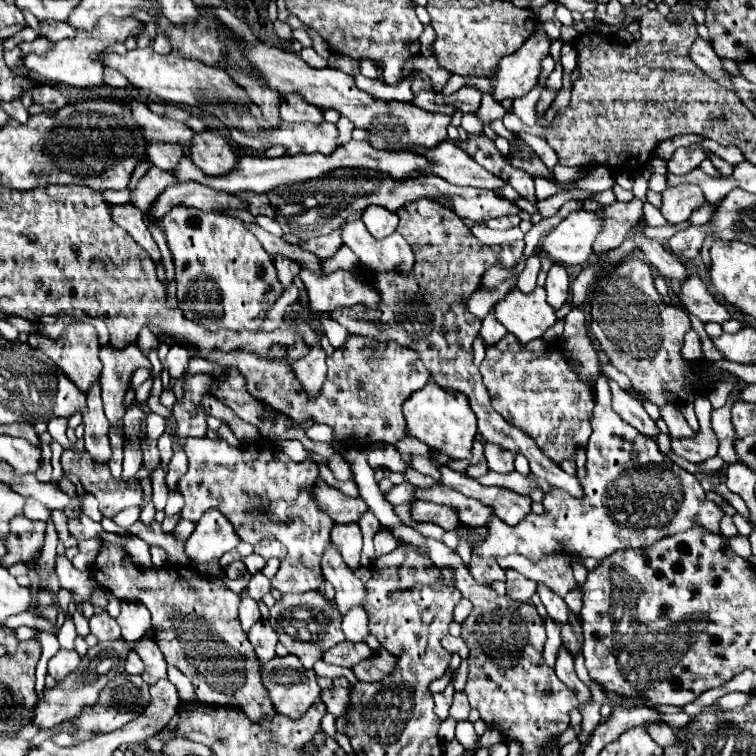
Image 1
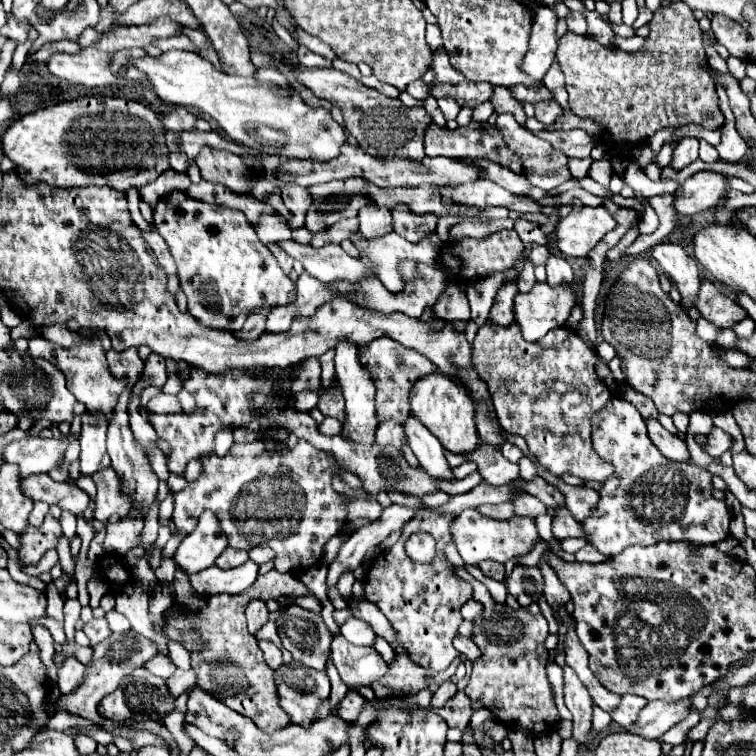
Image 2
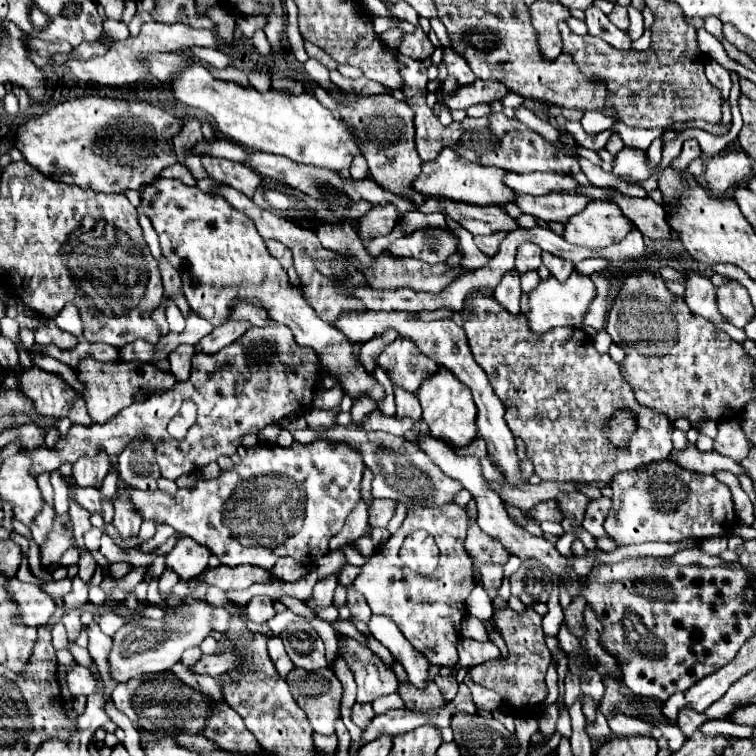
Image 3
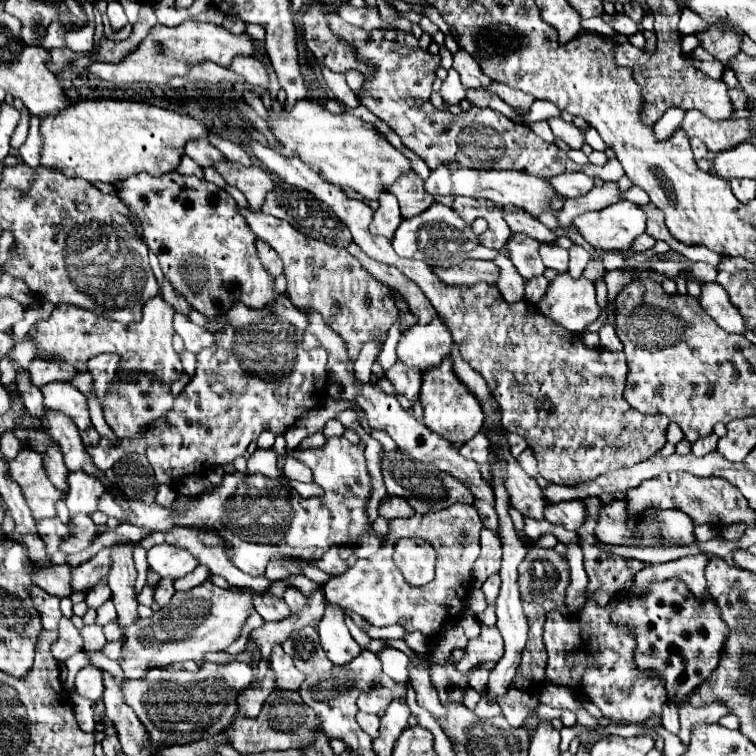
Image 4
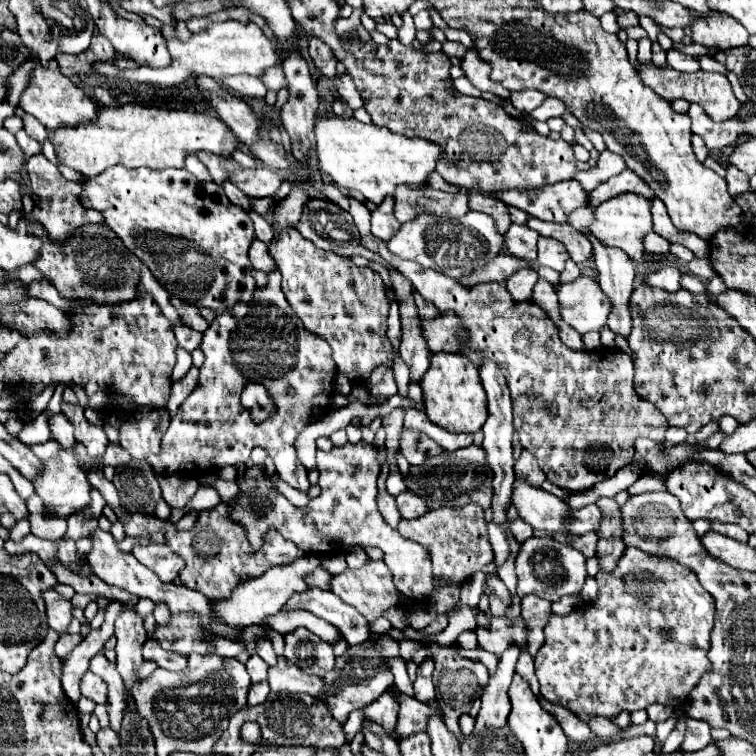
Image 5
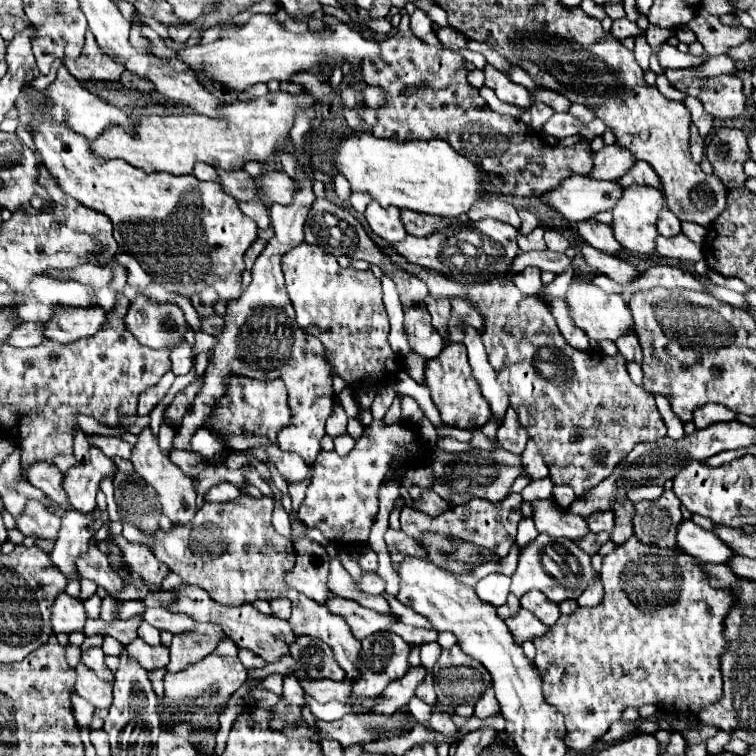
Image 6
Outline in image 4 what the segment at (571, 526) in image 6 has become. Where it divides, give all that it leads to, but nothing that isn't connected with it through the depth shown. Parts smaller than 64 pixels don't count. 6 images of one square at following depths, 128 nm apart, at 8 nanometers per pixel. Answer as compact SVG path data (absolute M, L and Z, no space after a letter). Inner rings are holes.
M504 452L504 456L508 456L508 492L512 508L526 518L544 520L544 510L550 502L542 496L542 488L518 466L510 452Z

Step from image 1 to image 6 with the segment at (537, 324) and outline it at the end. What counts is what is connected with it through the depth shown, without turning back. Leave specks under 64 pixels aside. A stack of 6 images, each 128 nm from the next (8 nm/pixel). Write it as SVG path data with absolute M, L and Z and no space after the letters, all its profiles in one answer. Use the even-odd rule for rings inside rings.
M574 282L566 294L566 302L570 306L572 318L576 322L576 326L580 326L588 338L592 340L610 340L616 342L618 338L626 336L626 332L630 330L630 326L634 324L632 314L628 304L624 302L624 298L620 294L606 294L600 288L592 286L592 284L582 284L582 282Z

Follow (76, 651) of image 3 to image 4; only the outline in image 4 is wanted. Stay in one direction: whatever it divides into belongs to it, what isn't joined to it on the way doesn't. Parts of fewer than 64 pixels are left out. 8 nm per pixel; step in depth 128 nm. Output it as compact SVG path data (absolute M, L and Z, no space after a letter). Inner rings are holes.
M93 653L87 656L94 667L110 672L114 678L121 678L122 682L126 681L126 679L122 677L123 671L118 662L109 659L103 653Z

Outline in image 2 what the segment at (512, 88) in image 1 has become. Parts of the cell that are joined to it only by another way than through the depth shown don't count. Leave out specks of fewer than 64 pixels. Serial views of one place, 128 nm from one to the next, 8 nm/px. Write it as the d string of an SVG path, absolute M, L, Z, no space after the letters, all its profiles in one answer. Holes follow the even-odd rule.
M538 6L532 18L532 36L530 36L530 50L524 56L524 72L528 72L534 80L542 80L548 68L554 62L558 36L556 36L558 16L548 6Z

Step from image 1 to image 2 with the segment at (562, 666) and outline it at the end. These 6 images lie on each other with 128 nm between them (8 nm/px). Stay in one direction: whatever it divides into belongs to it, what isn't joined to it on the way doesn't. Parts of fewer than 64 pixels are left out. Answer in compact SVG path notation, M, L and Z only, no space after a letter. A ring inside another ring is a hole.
M564 666L564 698L566 698L566 706L572 712L572 722L574 722L574 730L572 730L572 738L584 746L586 738L592 730L592 698L588 694L588 690L584 688L584 684L578 680L578 676L574 674L572 668Z

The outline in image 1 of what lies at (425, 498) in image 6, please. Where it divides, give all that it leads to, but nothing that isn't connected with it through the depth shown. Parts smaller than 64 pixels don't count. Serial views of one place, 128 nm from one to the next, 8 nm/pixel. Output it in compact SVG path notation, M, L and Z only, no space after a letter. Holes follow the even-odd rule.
M324 480L316 482L316 500L328 516L338 524L358 524L358 520L370 510L362 496L350 498L340 490L328 486Z

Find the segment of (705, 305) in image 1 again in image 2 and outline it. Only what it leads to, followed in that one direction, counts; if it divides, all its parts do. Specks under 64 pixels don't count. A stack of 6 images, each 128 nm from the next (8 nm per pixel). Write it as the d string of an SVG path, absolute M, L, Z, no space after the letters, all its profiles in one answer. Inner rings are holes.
M702 280L698 306L700 314L718 328L732 328L748 316L748 312L728 295L719 292L714 283Z

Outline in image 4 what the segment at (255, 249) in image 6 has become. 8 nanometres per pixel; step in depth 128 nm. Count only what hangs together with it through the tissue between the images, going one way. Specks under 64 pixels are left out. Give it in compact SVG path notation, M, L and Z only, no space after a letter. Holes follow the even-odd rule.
M256 240L256 250L258 250L258 258L264 264L266 272L272 278L278 278L282 274L282 264L280 264L280 258L276 256L276 252L272 252L272 248L268 248L268 244L264 244L262 240Z

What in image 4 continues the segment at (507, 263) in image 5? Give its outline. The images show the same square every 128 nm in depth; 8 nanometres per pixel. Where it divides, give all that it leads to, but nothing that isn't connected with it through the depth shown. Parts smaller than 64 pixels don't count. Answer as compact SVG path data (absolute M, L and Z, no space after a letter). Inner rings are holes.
M470 260L450 268L434 268L434 272L444 284L458 288L472 288L478 282L496 284L500 278L500 268L492 260Z

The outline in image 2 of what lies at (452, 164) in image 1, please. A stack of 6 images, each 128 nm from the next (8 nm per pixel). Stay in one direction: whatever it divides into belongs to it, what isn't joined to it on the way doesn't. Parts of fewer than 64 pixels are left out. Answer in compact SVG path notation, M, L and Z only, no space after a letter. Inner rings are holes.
M476 160L476 164L484 166L484 170L486 170L486 176L484 178L488 178L488 180L492 180L492 182L508 188L508 192L528 194L532 190L532 184L530 184L530 180L526 180L526 174L524 172L522 174L516 174L510 168L504 168L504 166L494 164L490 160Z

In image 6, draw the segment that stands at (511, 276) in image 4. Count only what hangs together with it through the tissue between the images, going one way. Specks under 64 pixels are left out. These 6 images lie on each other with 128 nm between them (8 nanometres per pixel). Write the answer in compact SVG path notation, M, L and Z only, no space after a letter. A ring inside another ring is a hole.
M528 266L524 268L520 274L514 276L514 284L520 288L520 292L528 294L528 296L538 296L540 288L542 288L542 280L540 280L540 268Z

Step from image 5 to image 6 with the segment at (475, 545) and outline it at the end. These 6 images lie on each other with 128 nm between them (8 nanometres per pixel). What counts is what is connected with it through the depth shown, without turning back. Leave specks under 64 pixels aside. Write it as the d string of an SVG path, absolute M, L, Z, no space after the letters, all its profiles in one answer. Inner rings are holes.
M518 492L506 496L502 502L472 498L466 504L452 506L448 512L444 512L436 518L424 514L412 506L404 506L400 512L400 524L402 524L404 534L408 534L412 538L418 538L422 532L438 532L438 534L448 534L448 536L470 540L478 546L490 548L492 552L500 552L500 556L506 556L508 550L512 548L514 538L516 538L516 526L522 518L522 504L524 504L524 498Z

